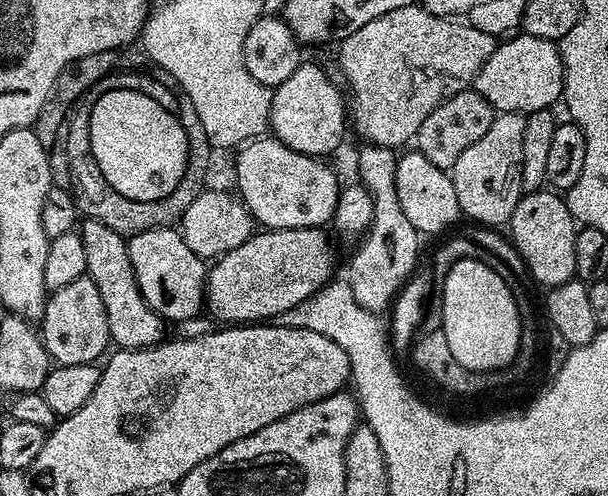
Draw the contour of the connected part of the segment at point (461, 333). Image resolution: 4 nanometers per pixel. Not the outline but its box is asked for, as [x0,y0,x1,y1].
[440,259,520,372]

